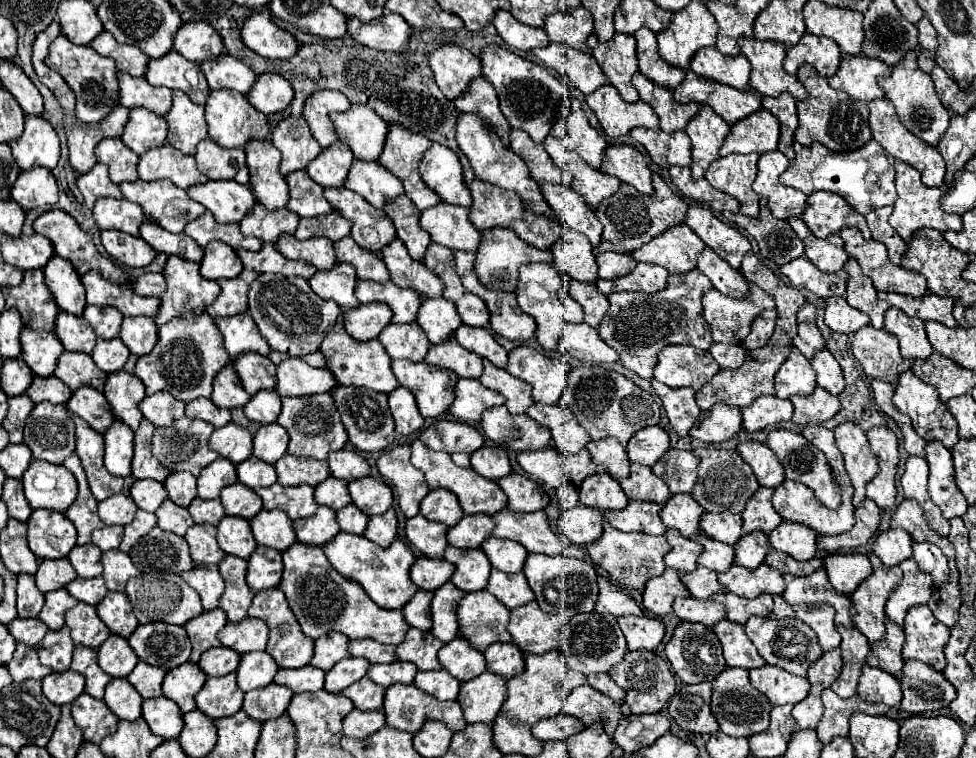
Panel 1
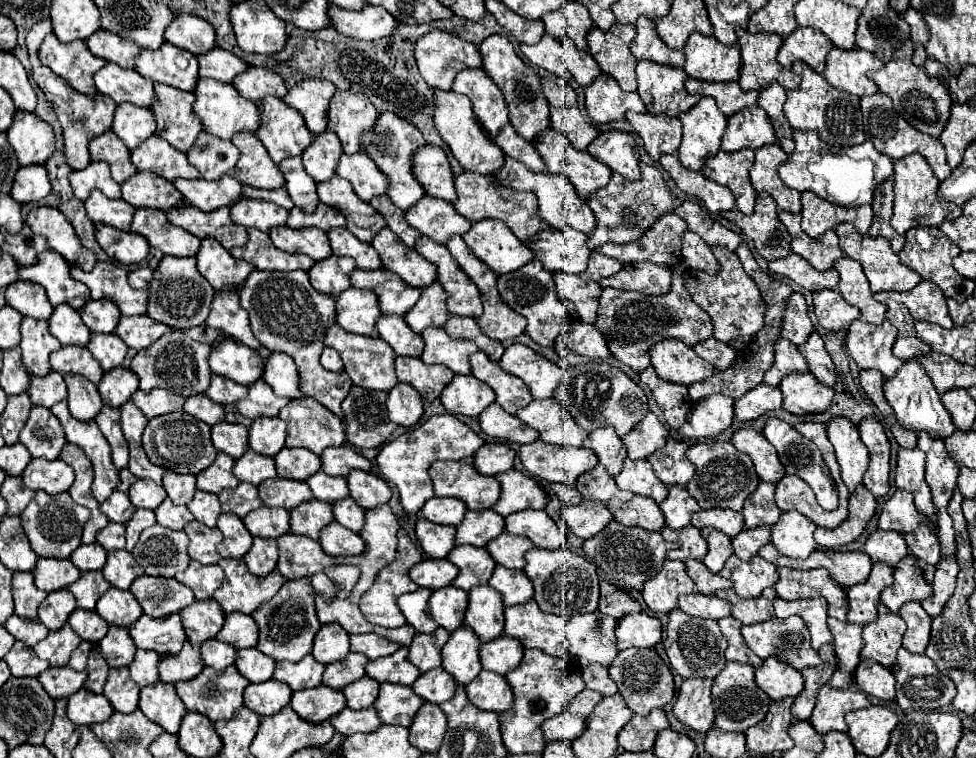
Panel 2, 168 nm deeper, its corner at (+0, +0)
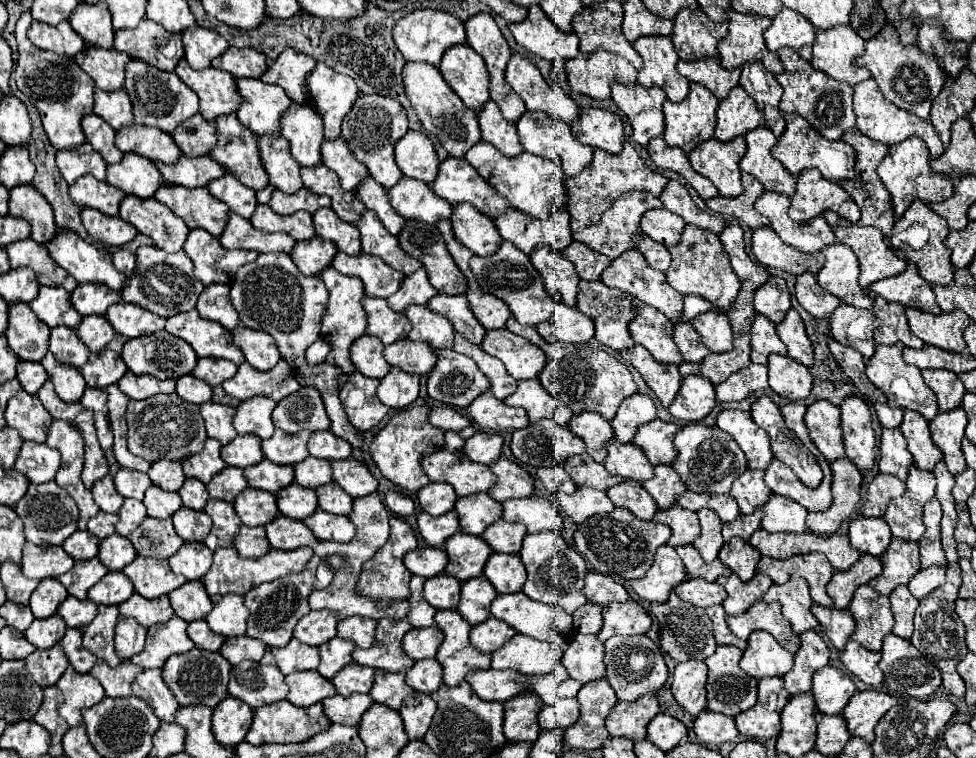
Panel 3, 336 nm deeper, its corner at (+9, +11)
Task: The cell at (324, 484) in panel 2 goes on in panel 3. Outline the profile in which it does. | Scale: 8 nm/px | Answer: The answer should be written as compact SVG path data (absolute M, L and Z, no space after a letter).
M306 457L304 461L294 465L294 483L302 485L302 487L322 487L326 483L332 481L332 469L330 469L330 461L328 459L316 459L316 457Z

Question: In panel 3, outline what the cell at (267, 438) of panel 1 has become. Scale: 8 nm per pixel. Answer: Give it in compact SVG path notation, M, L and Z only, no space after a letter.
M252 397L238 405L234 417L234 429L238 435L258 435L260 439L268 439L274 433L274 423L270 419L276 403L266 397Z

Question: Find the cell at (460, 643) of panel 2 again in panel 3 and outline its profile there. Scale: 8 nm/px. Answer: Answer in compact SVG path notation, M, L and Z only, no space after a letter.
M436 611L436 627L444 633L444 641L436 653L436 661L444 667L444 683L460 685L470 671L490 669L490 655L474 649L468 639L470 623L458 611Z

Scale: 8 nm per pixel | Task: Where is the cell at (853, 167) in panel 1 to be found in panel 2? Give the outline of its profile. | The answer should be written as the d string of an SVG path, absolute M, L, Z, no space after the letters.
M795 130L793 138L795 138L795 152L789 156L785 164L779 166L779 176L789 188L797 192L811 190L829 202L835 202L845 208L855 208L861 204L873 204L875 188L893 178L893 160L877 152L871 140L859 146L841 148L825 144L815 132Z

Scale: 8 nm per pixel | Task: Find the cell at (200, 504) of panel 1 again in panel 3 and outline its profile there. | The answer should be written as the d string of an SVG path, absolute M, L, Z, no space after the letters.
M188 477L184 481L184 485L180 487L180 497L182 497L182 505L184 507L190 507L190 509L204 509L206 501L210 499L208 497L208 491L206 491L206 485L194 477Z

